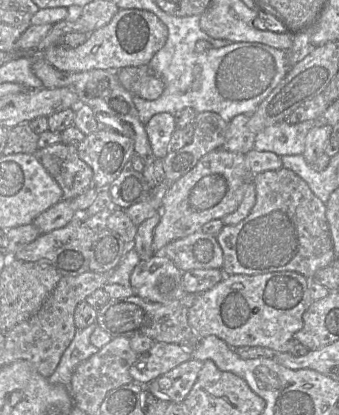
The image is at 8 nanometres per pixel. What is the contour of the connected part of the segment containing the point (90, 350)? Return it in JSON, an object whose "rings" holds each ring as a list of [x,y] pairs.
{"rings":[[[94,323],[86,328],[76,330],[75,336],[63,353],[56,370],[48,377],[50,383],[69,387],[77,366],[99,351],[90,342],[90,336],[96,327],[97,324]]]}

